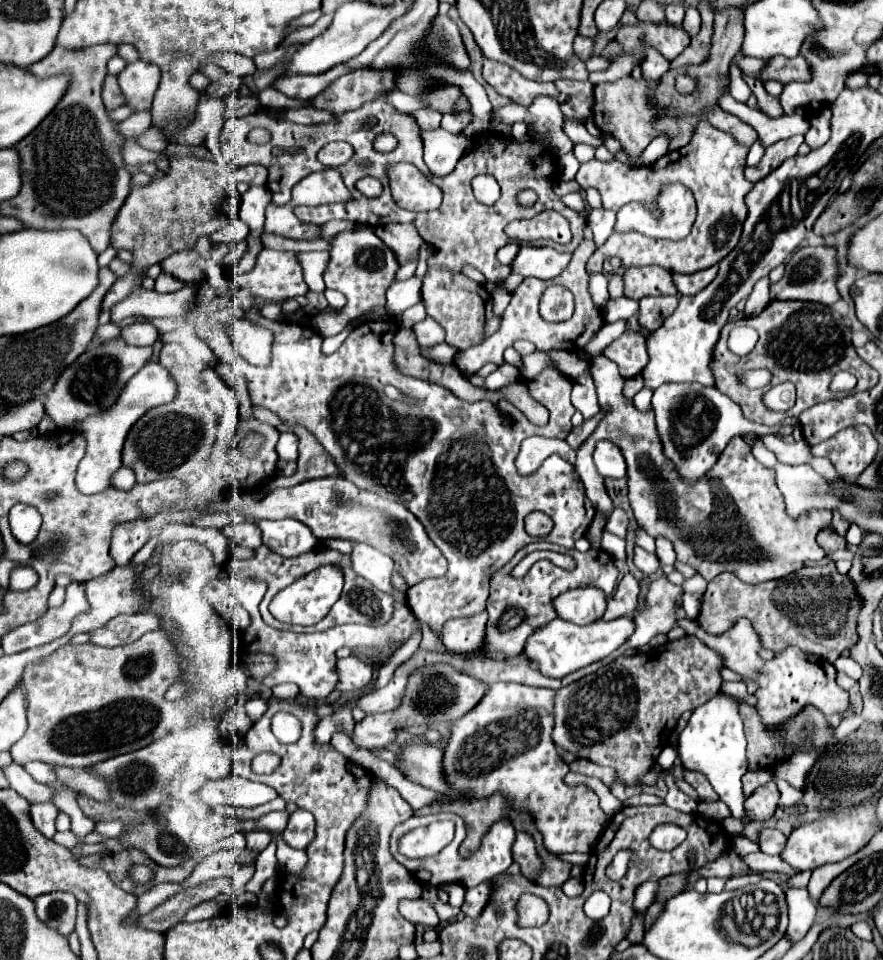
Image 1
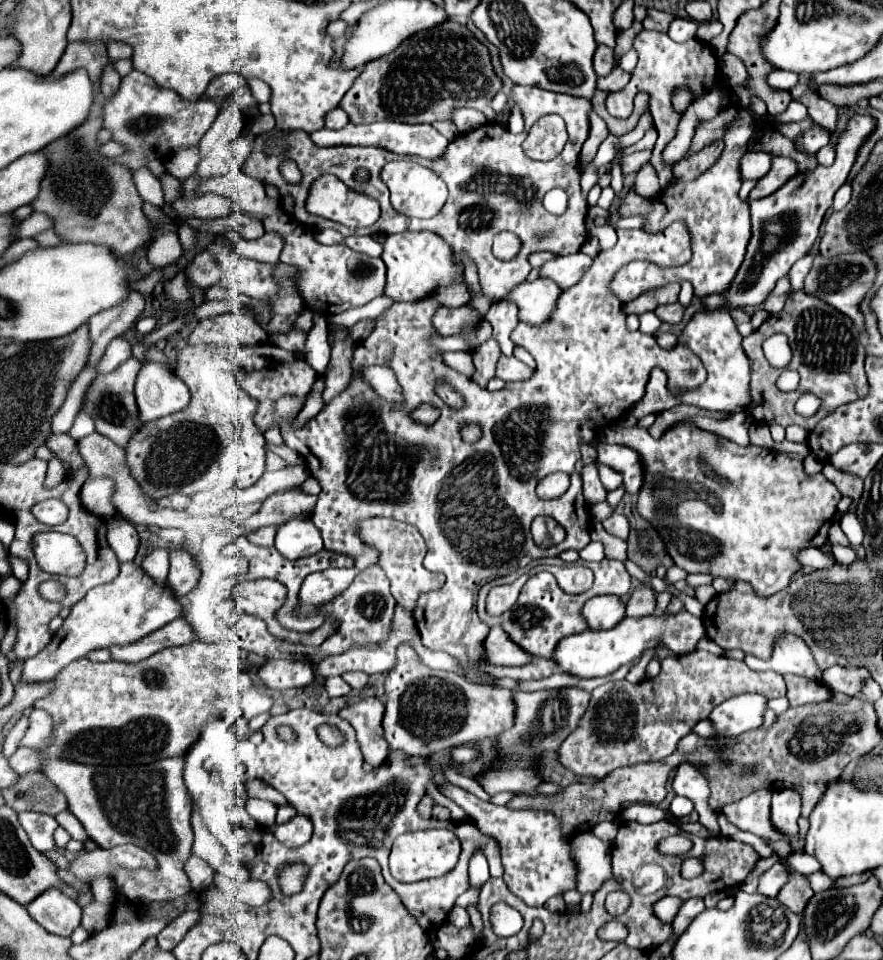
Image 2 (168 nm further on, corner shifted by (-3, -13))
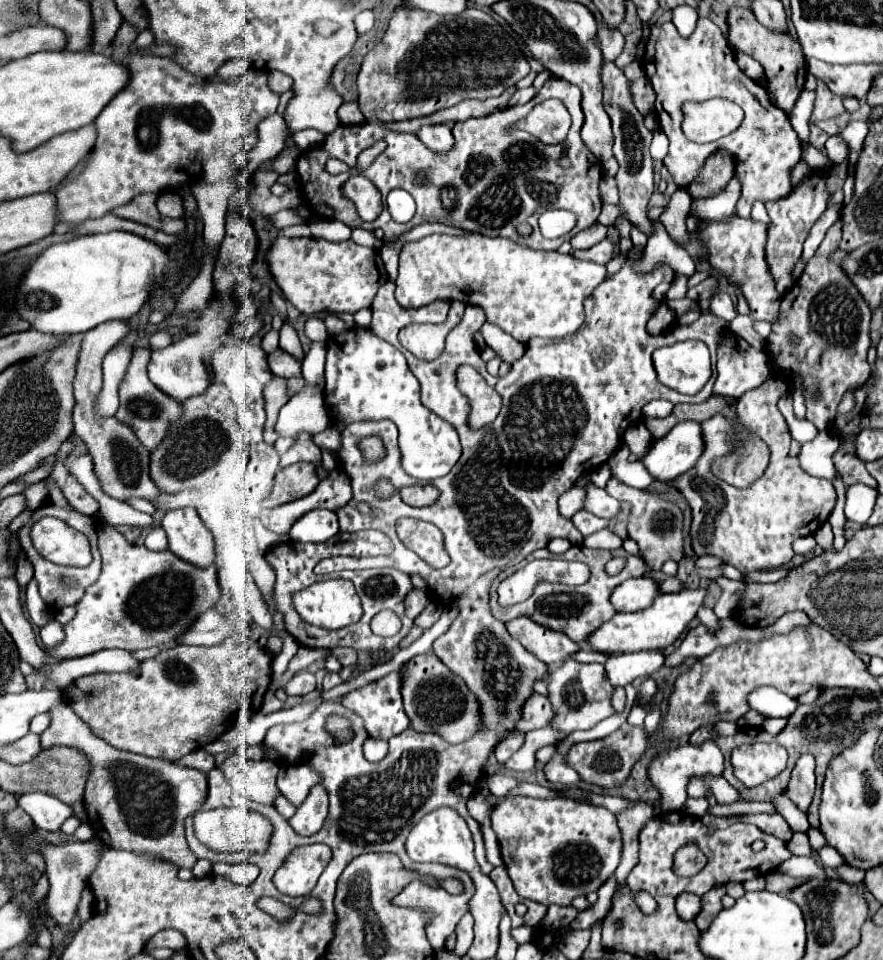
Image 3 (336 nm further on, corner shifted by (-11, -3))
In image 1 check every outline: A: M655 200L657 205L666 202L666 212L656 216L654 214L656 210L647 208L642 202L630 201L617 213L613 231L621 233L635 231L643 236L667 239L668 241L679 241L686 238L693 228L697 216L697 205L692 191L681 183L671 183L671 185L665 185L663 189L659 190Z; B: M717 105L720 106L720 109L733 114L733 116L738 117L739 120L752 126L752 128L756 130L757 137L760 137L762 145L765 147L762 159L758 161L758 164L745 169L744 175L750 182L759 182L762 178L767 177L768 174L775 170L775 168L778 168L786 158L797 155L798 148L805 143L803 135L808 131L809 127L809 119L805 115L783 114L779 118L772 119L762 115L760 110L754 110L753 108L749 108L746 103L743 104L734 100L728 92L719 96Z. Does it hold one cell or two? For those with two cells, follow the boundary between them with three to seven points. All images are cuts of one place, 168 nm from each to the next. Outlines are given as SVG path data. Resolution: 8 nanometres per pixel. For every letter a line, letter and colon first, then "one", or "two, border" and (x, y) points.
A: one
B: two, border (802, 135), (789, 135), (765, 147)

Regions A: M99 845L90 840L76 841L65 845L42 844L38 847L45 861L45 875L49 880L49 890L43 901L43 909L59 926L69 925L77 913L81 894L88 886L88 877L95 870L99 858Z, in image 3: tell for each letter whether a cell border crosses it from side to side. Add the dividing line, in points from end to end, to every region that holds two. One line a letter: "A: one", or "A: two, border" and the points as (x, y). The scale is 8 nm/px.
A: one

